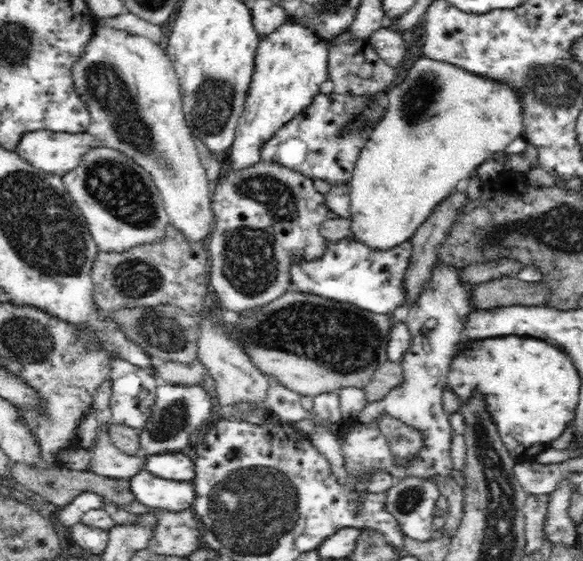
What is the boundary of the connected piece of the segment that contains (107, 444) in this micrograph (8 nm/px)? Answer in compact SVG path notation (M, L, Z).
M109 424L97 431L96 443L93 445L93 459L88 470L111 479L128 479L143 470L147 455L138 453L127 455L112 442L108 432Z

